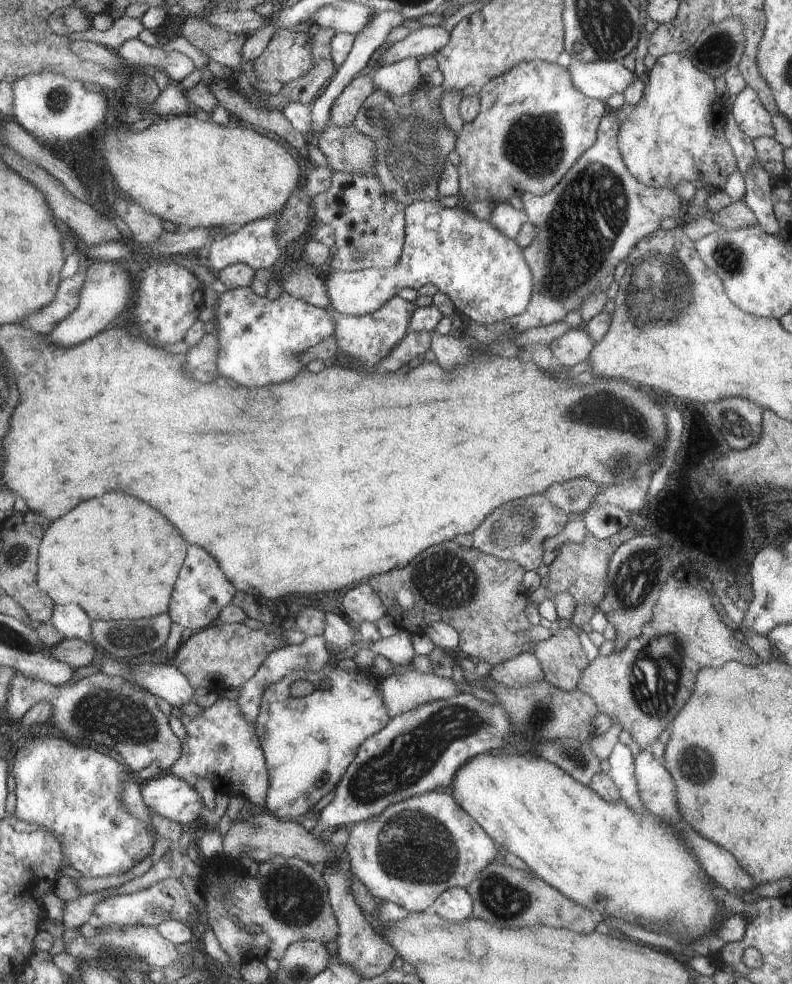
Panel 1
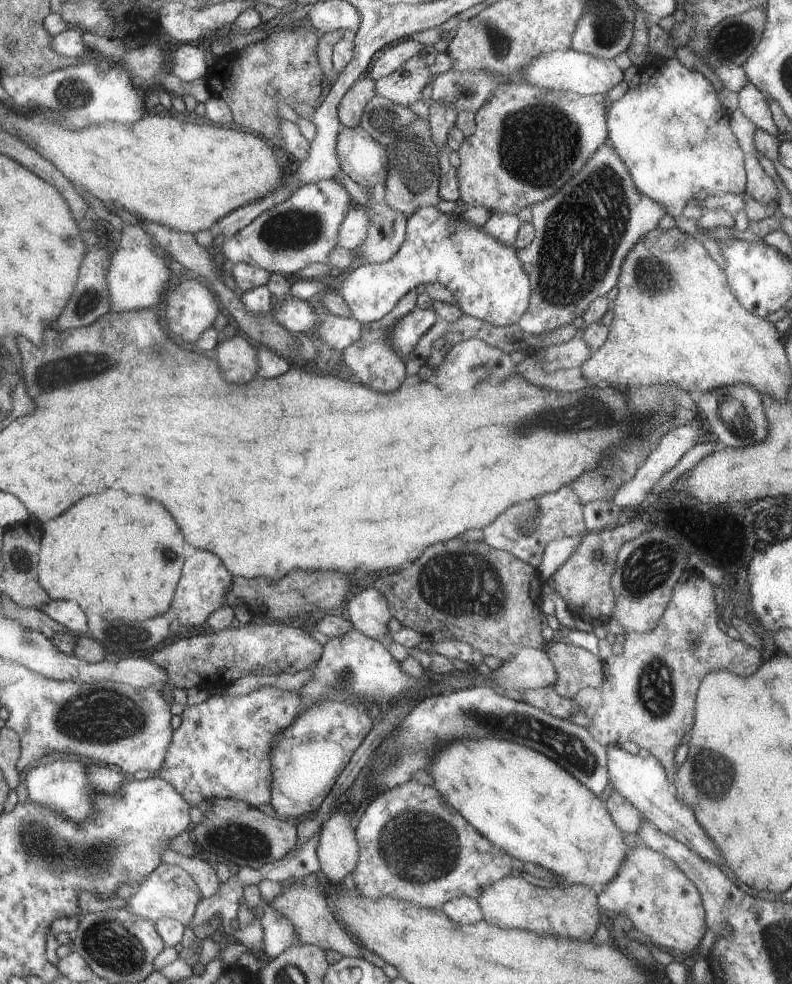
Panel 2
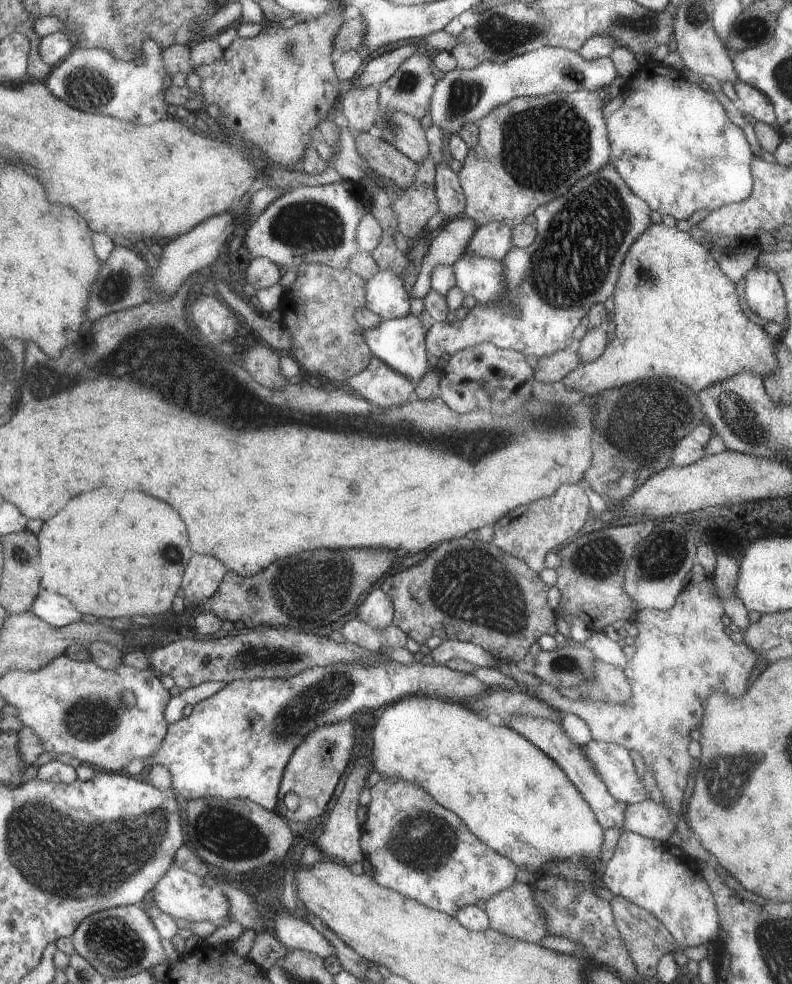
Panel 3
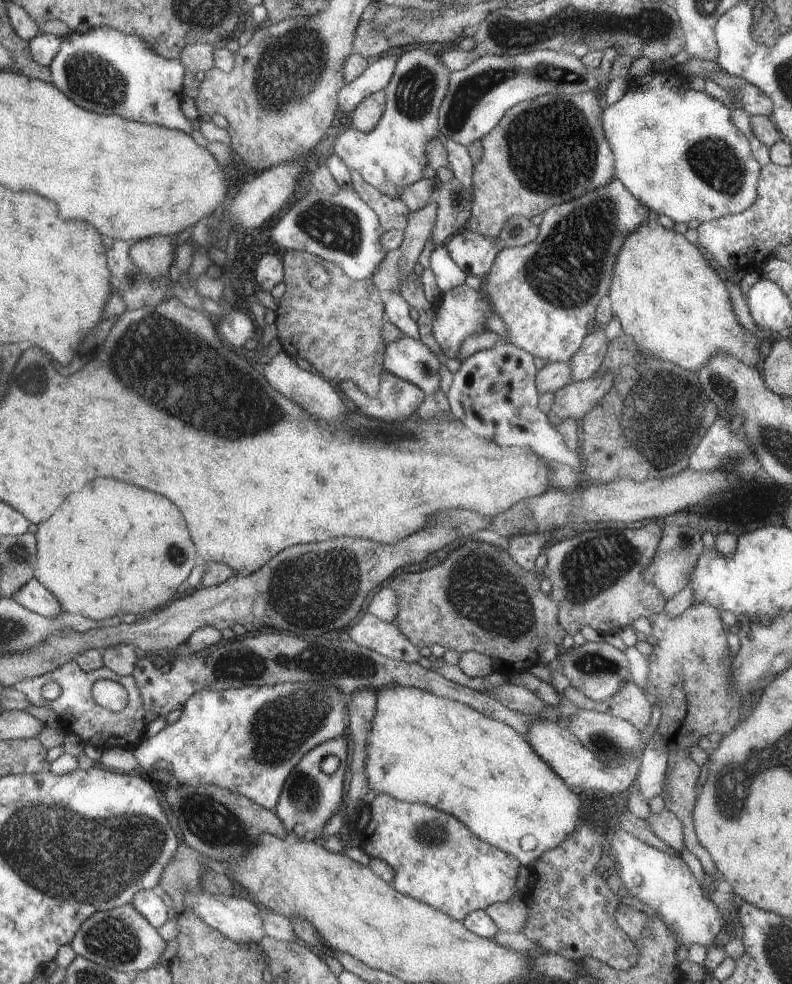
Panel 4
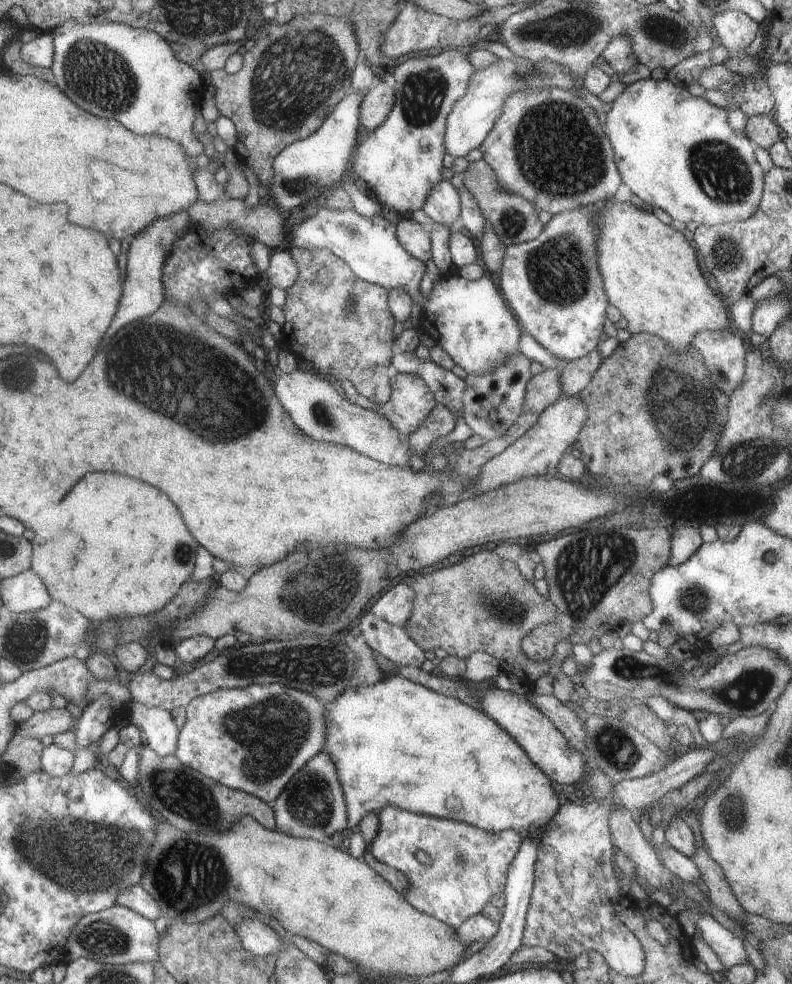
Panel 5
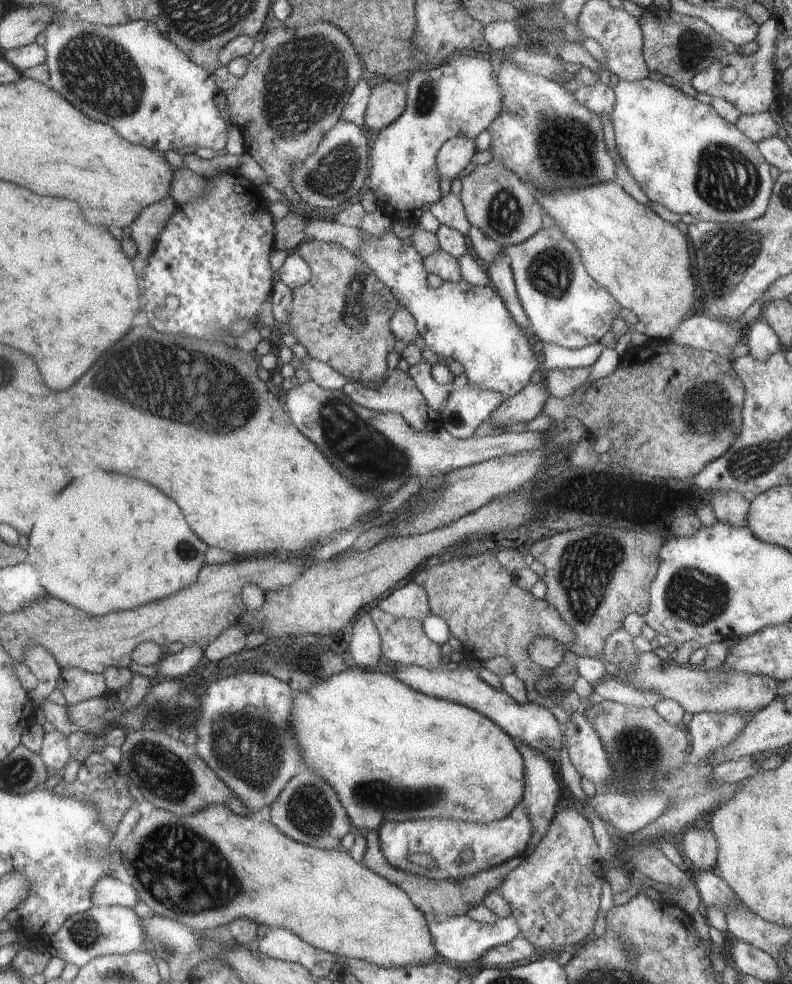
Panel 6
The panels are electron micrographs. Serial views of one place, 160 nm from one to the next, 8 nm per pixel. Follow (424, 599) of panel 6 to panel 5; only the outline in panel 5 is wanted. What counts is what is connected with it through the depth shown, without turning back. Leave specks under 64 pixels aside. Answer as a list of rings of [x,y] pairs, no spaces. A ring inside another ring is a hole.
[[[402,581],[378,599],[370,610],[391,625],[404,626],[413,611],[414,589]]]

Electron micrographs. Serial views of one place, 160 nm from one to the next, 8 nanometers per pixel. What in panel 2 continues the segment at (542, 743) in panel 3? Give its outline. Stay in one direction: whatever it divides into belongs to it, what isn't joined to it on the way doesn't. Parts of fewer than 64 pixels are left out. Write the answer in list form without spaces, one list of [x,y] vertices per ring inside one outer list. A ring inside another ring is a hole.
[[[476,685],[459,691],[440,692],[421,698],[420,703],[406,715],[396,732],[378,747],[377,752],[373,752],[376,755],[376,759],[369,761],[369,767],[364,768],[359,775],[360,778],[354,781],[350,799],[352,802],[358,802],[363,798],[368,798],[368,794],[370,794],[368,788],[372,784],[379,791],[376,792],[376,798],[378,795],[383,795],[384,791],[389,791],[394,787],[401,786],[401,784],[408,783],[412,779],[412,774],[417,770],[425,770],[426,767],[429,767],[429,764],[433,763],[437,754],[448,743],[453,743],[454,739],[482,739],[490,736],[513,740],[518,744],[526,745],[528,748],[541,752],[544,756],[550,757],[553,761],[557,761],[559,765],[564,766],[583,785],[586,785],[586,788],[598,793],[598,796],[606,790],[606,786],[610,783],[606,746],[594,739],[588,729],[576,725],[568,719],[552,716],[550,713],[537,709],[528,703],[500,696],[492,687],[479,687]]]

